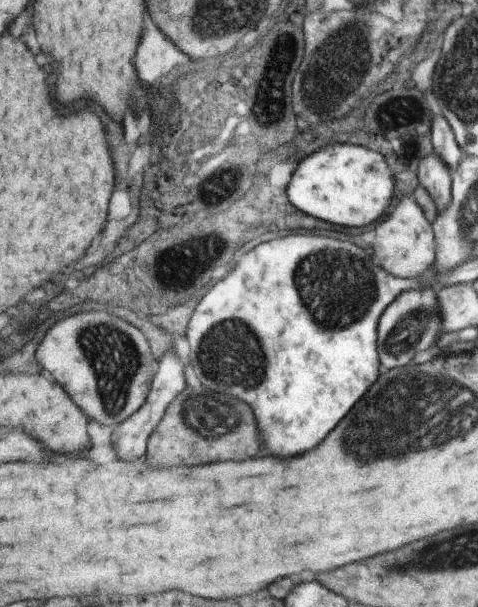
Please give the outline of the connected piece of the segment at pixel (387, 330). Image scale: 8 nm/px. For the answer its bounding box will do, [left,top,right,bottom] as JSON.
[377,287,440,370]

